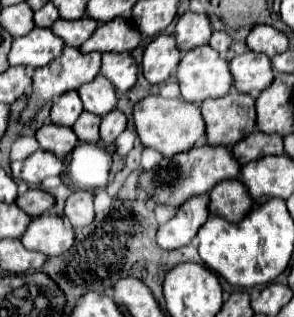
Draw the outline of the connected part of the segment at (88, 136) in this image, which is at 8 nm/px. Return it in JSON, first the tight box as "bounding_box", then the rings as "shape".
{"bounding_box":[73,114,101,144],"shape":[[[81,114],[79,120],[73,124],[73,132],[77,134],[77,138],[81,142],[91,142],[97,144],[99,142],[99,134],[97,134],[97,126],[99,126],[101,118],[97,118],[95,114]]]}

